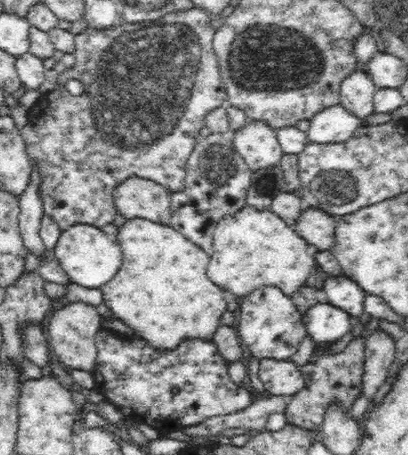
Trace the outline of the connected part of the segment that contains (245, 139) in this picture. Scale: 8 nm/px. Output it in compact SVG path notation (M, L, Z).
M251 119L230 133L235 151L253 171L279 164L284 151L277 139L277 129L266 121Z

